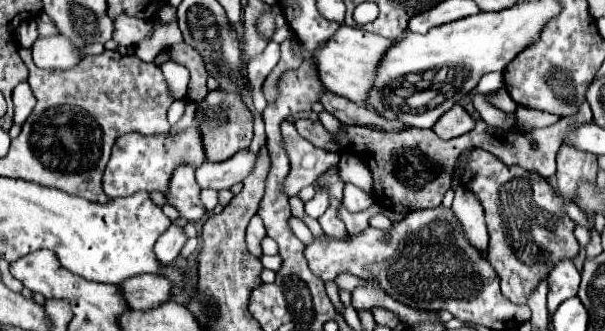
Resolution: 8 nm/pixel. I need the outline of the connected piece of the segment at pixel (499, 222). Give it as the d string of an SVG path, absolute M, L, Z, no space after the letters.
M475 149L469 155L469 159L465 163L465 171L463 171L463 185L469 191L473 191L477 195L477 199L481 201L481 205L485 207L485 223L487 223L487 231L489 231L487 259L495 267L497 275L501 277L503 295L507 299L511 299L513 303L525 305L527 295L535 289L535 285L541 279L545 279L549 275L553 265L563 257L573 259L581 249L577 239L573 237L575 223L563 211L563 199L557 197L553 193L553 187L543 177L539 177L537 173L525 171L517 165L509 167L485 149Z

